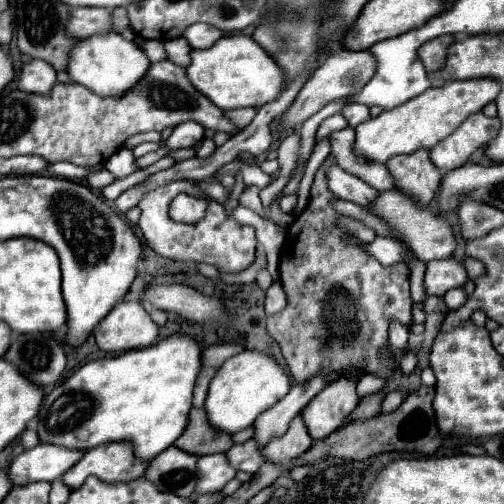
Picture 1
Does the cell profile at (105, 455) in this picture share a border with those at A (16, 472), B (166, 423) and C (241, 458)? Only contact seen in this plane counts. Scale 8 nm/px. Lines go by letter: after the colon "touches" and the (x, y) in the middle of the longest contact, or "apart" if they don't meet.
A: touches (73, 464)
B: touches (119, 442)
C: apart

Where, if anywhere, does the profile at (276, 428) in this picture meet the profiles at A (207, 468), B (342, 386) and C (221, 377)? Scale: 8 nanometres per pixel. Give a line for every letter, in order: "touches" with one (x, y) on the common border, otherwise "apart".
A: apart
B: touches (313, 398)
C: touches (272, 405)

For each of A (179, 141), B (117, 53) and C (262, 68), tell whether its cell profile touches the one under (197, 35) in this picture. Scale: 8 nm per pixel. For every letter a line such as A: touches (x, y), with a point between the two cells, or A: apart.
A: apart
B: apart
C: touches (211, 46)

